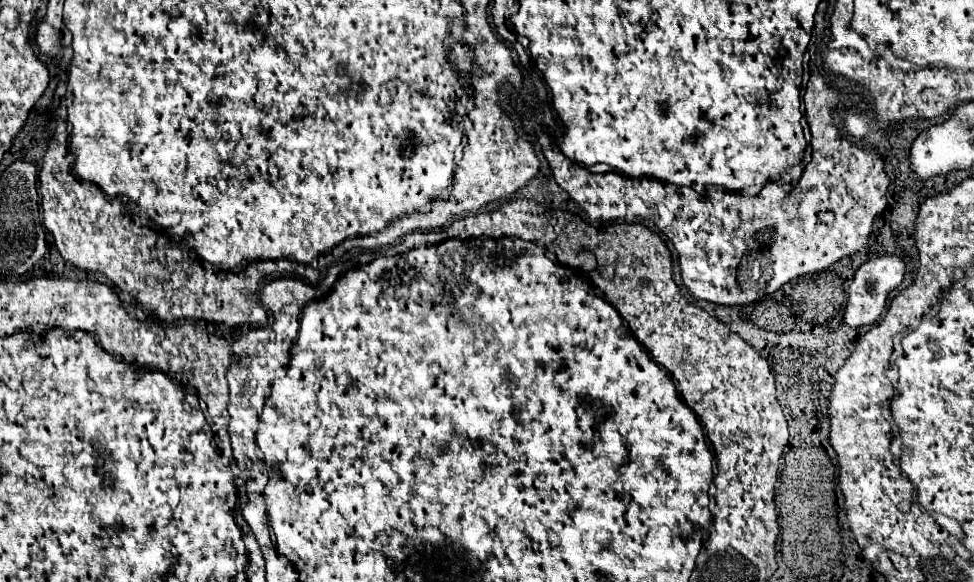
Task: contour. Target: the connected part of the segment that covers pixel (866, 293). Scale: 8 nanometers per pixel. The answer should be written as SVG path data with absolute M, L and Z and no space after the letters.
M894 255L874 257L870 261L866 261L864 265L860 265L856 269L856 275L854 275L850 287L848 287L848 303L846 303L846 311L844 311L842 321L850 327L872 325L882 313L882 309L886 305L886 299L888 299L888 293L902 283L904 271L906 271L904 261L900 257L894 257Z

